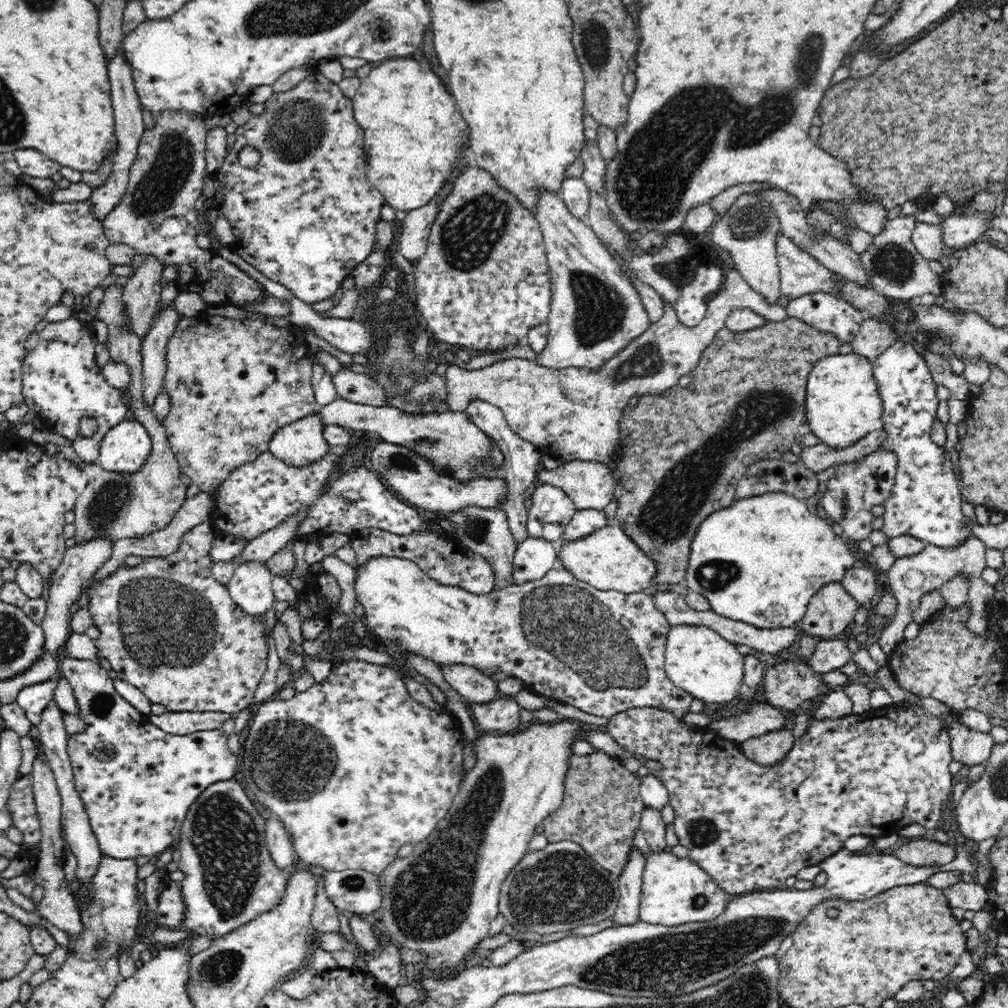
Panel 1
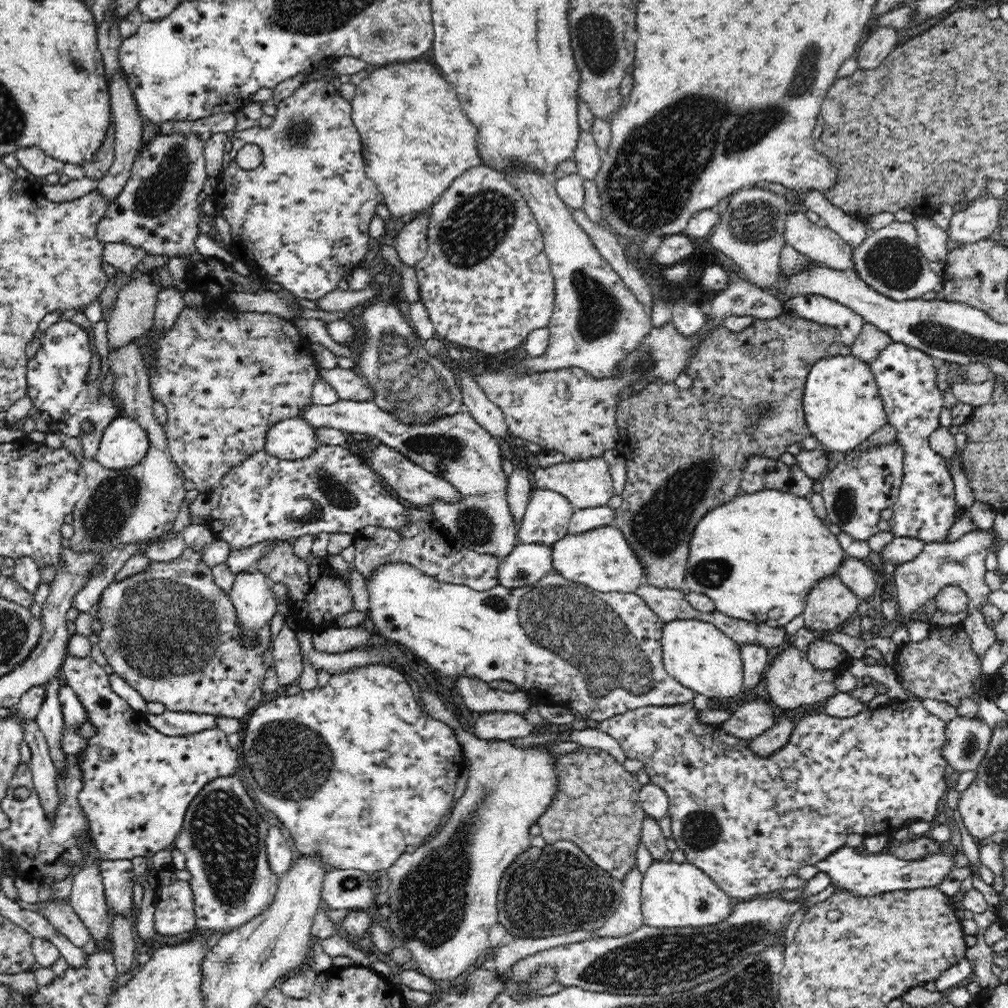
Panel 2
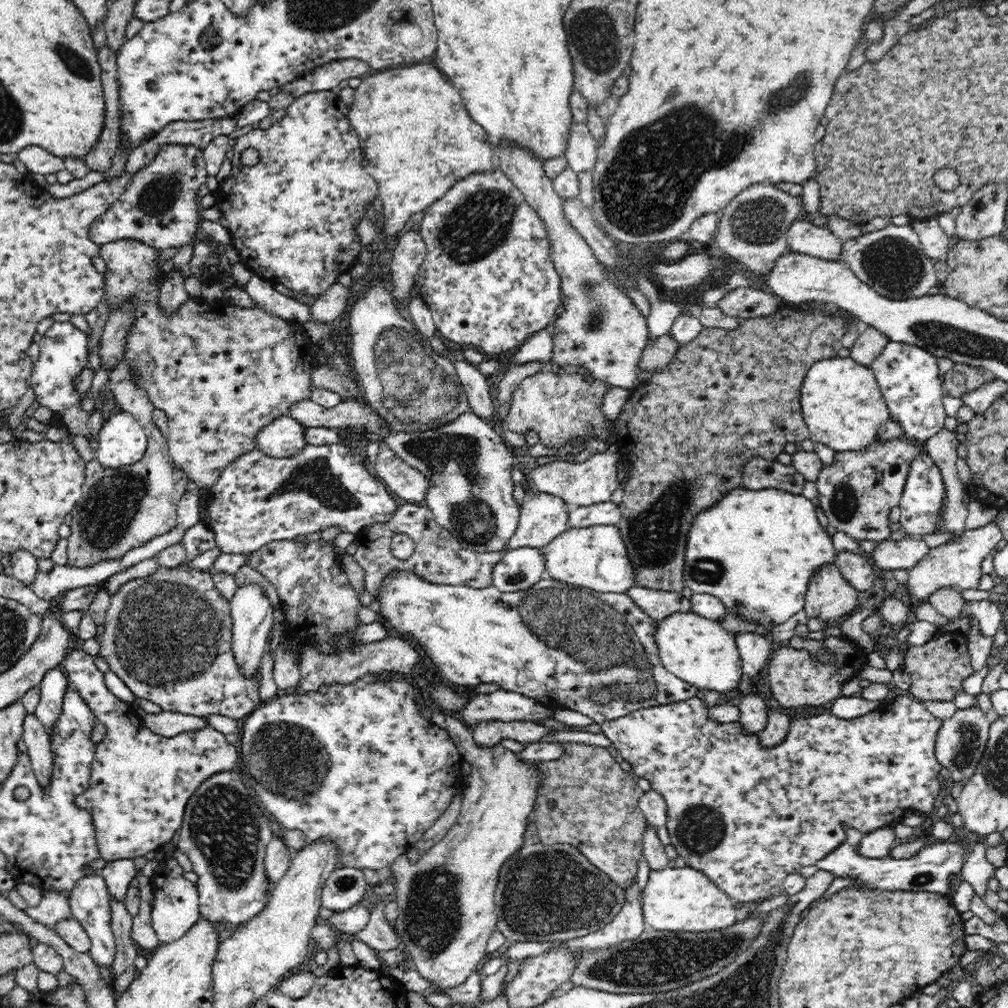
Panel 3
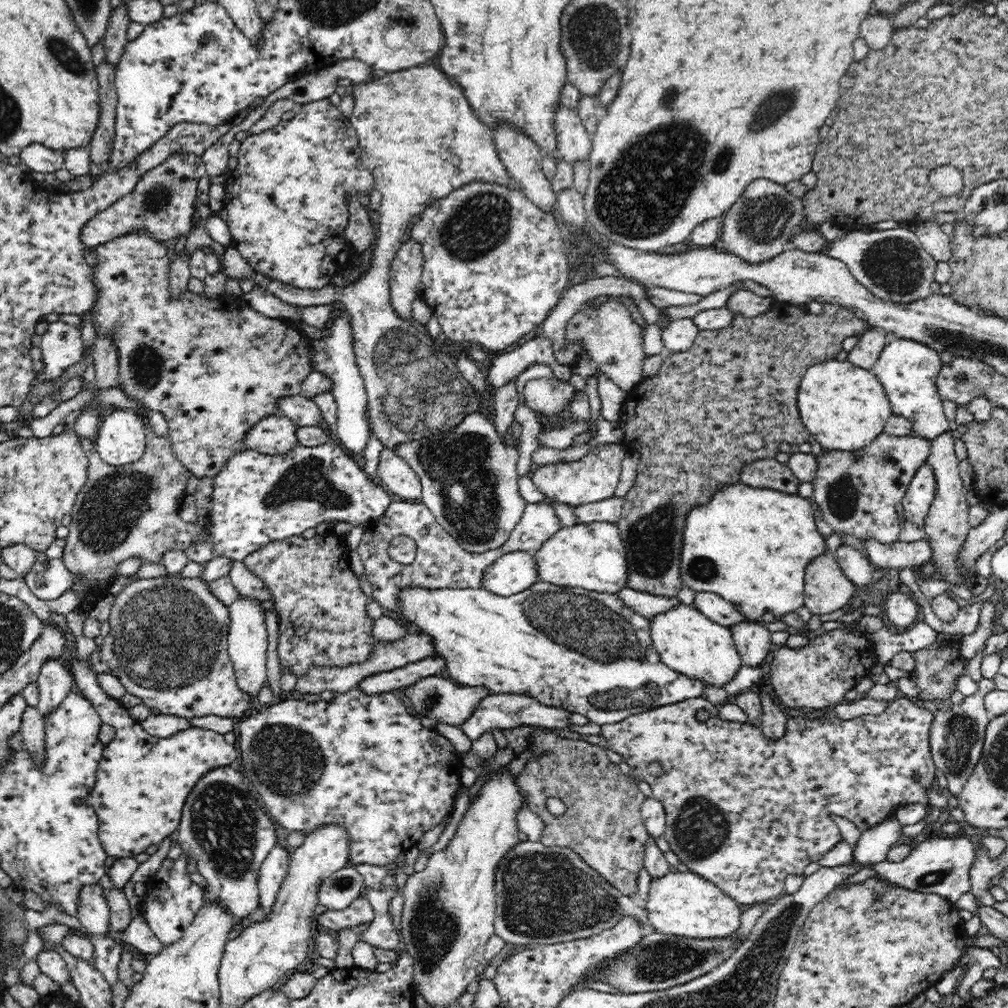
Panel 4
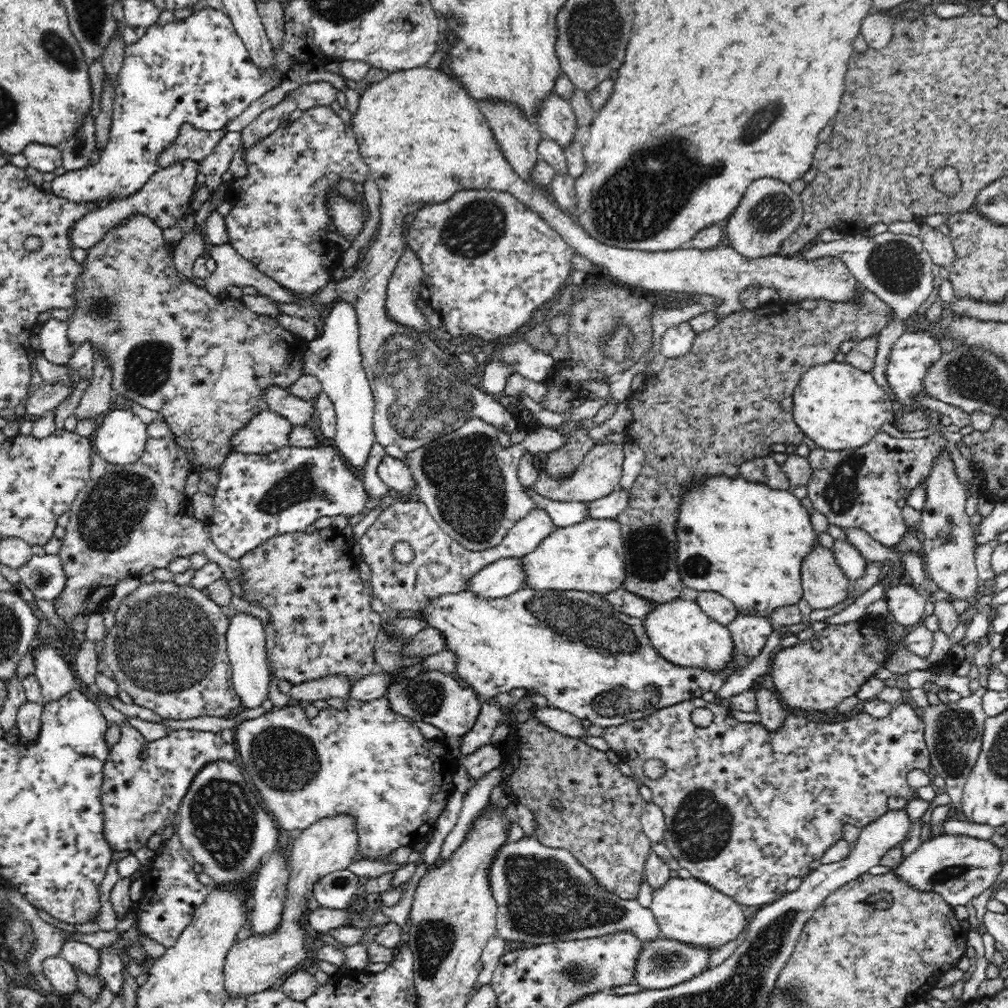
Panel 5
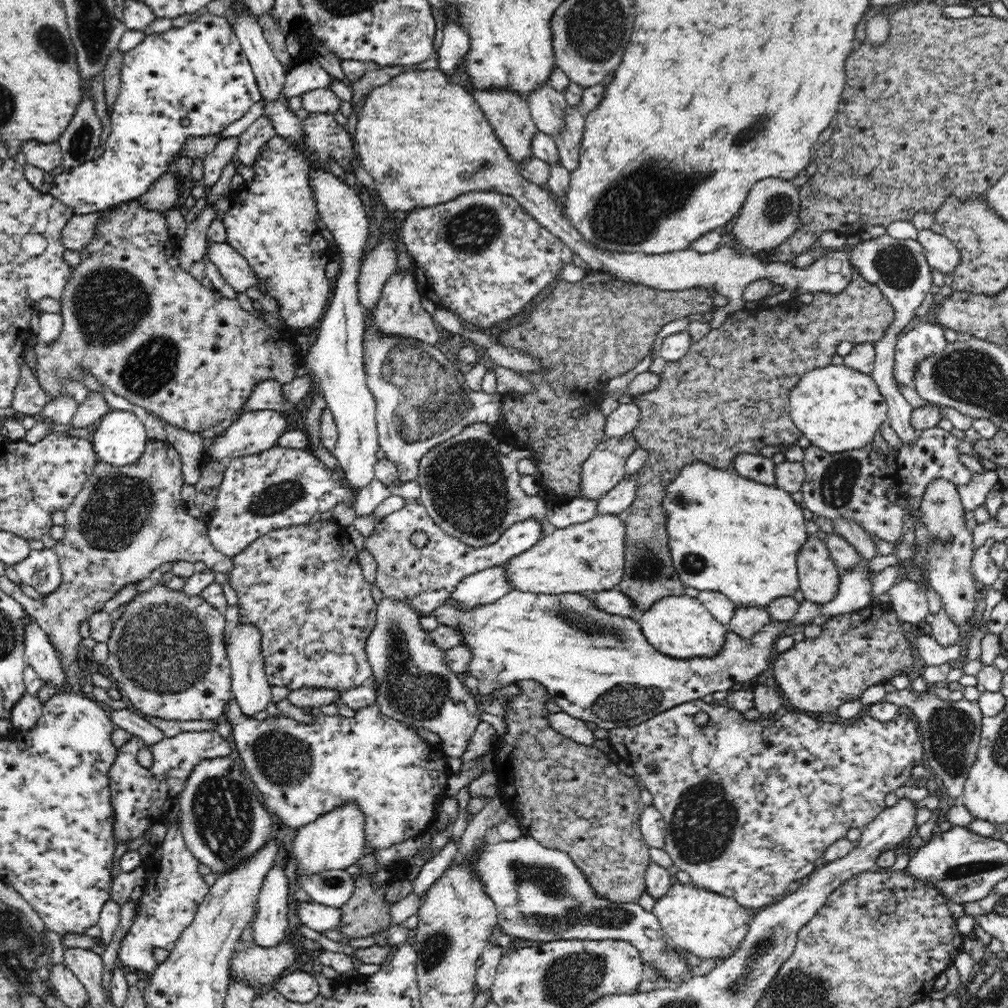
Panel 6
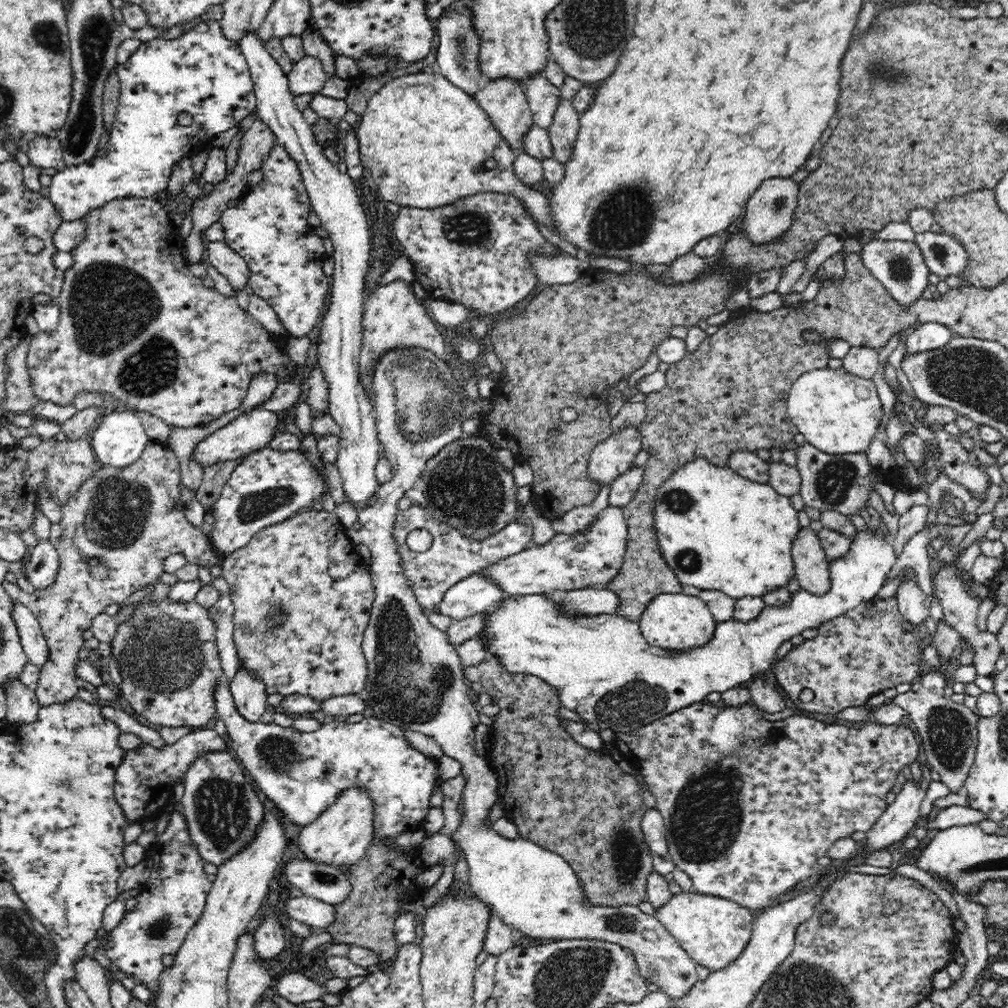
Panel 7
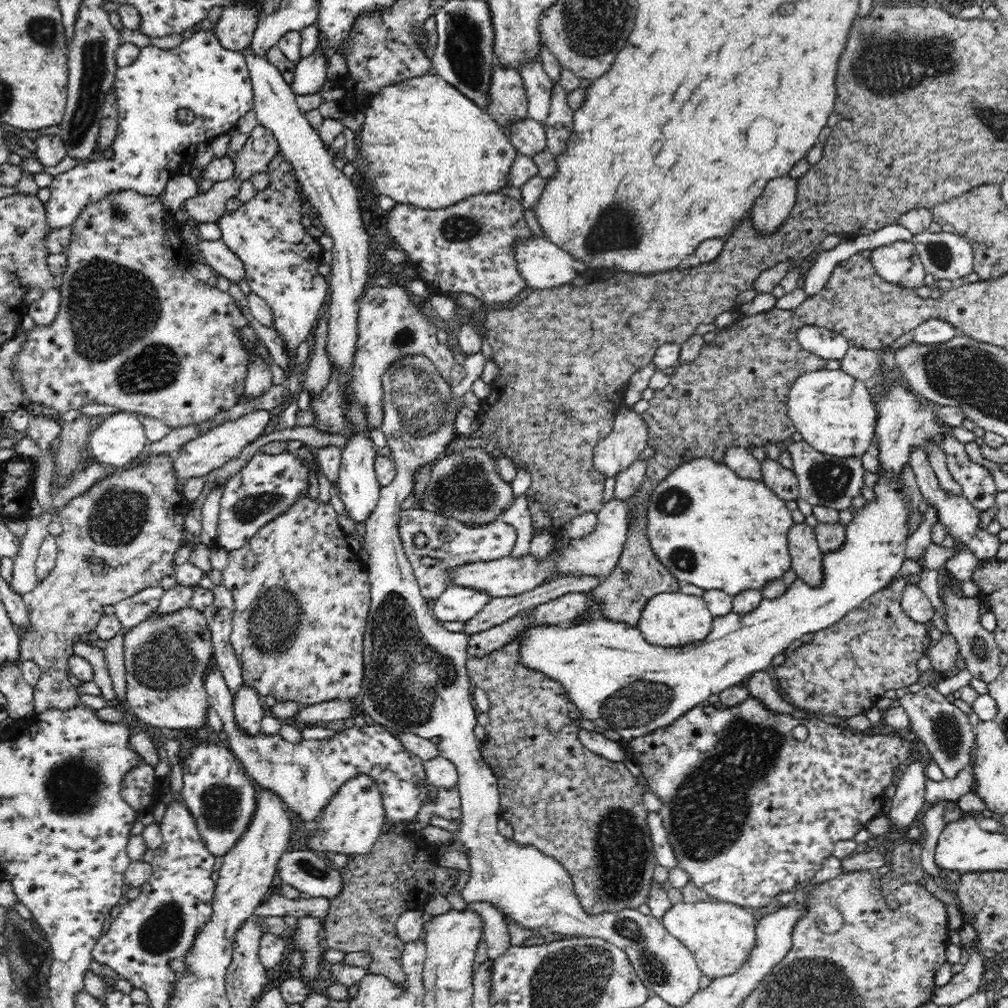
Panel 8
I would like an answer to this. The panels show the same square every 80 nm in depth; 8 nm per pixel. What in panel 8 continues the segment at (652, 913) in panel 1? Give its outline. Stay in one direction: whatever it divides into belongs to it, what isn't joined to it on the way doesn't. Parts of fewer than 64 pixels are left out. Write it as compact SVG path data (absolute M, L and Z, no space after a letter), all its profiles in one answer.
M725 901L676 904L676 906L672 906L672 908L664 914L662 924L671 936L674 936L682 942L684 946L687 946L690 953L696 958L696 963L700 968L701 974L707 976L710 980L738 974L738 972L742 970L742 966L748 962L748 958L752 956L757 941L757 922L751 910Z

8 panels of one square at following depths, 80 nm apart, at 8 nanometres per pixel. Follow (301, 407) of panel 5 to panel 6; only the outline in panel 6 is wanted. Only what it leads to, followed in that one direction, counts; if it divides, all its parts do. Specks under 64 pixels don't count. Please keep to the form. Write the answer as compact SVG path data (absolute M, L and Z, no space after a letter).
M268 378L268 380L261 380L256 383L245 402L242 412L244 414L244 412L256 410L274 410L281 413L290 412L292 408L294 406L282 399L282 384Z

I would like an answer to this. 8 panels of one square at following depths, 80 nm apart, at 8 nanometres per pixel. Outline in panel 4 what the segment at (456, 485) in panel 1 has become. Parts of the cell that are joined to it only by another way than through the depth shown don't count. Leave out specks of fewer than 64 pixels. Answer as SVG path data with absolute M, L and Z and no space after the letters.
M388 449L382 451L378 465L378 478L392 494L398 494L404 500L420 499L421 481L410 469L410 465L394 451Z

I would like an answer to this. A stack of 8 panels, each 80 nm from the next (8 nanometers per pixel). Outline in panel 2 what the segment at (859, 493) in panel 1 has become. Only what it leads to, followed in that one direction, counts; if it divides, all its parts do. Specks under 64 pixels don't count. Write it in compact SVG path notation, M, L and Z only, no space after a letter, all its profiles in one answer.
M898 442L840 455L839 464L830 472L826 470L818 480L822 485L820 494L827 511L826 522L837 524L841 531L856 540L866 541L881 532L878 528L880 512L898 502L904 476L904 456L906 453Z

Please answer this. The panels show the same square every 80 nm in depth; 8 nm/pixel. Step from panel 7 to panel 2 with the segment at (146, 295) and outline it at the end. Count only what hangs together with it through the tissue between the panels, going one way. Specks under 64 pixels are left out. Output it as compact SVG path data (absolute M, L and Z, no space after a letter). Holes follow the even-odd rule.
M104 243L103 246L103 260L115 268L115 276L128 275L131 281L134 280L134 277L131 277L132 272L140 266L142 259L148 254L146 250L128 243ZM184 306L182 312L178 314L174 326L170 326L168 330L157 328L155 322L152 321L150 328L142 334L135 337L134 343L140 347L144 361L146 361L146 373L148 373L150 392L154 402L158 401L166 408L167 422L163 426L168 438L168 449L171 459L178 465L179 470L187 480L194 483L194 487L199 493L209 494L214 491L222 478L239 462L244 462L250 454L258 451L265 451L265 439L268 430L278 422L287 420L288 418L297 418L303 407L312 404L312 390L314 382L318 377L319 366L312 356L311 342L300 334L300 330L288 322L286 318L262 312L246 312L235 308L232 312L223 312L222 314L214 314L203 306Z

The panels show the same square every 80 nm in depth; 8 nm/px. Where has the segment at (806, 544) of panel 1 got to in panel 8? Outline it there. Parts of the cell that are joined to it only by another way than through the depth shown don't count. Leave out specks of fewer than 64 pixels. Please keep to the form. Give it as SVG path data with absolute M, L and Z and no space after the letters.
M708 457L695 458L682 463L667 478L664 478L654 490L650 492L648 506L646 506L646 537L650 547L658 560L679 580L680 584L694 584L704 590L723 590L726 594L736 596L742 590L759 590L766 586L770 580L781 578L784 572L791 567L790 556L788 556L788 530L794 524L792 516L784 501L782 501L768 486L761 481L744 479L736 475L731 468L724 463L714 462Z

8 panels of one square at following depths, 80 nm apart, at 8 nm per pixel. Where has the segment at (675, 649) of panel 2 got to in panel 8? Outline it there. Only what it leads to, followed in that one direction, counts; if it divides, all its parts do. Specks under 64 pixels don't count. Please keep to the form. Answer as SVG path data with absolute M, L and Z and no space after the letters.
M680 591L660 593L649 598L641 612L637 629L646 642L658 646L684 646L706 638L712 630L713 616L703 597Z

